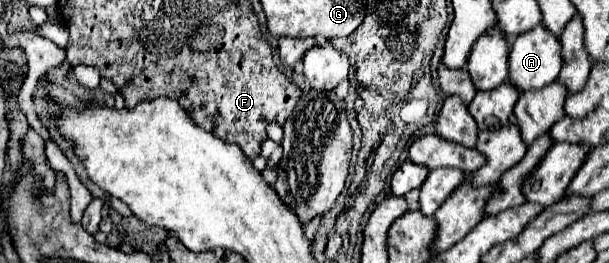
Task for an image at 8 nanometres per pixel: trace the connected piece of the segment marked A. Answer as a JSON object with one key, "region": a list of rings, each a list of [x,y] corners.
{"region":[[[542,24],[534,28],[534,32],[526,32],[526,36],[518,36],[518,40],[512,44],[510,56],[508,56],[508,80],[522,92],[532,88],[544,88],[550,82],[558,78],[558,72],[562,68],[562,56],[560,56],[560,40],[556,36],[550,36]]]}

